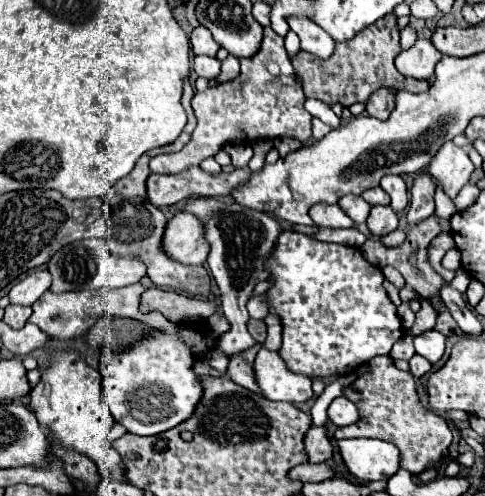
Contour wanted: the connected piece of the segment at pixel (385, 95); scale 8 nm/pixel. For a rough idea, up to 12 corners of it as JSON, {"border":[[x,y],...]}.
{"border":[[376,90],[366,112],[388,120],[394,110],[396,90]]}

